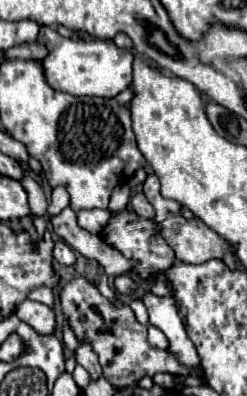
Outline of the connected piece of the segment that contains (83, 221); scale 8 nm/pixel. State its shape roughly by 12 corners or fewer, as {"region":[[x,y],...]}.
{"region":[[107,210],[77,212],[77,224],[101,234],[111,214]]}

